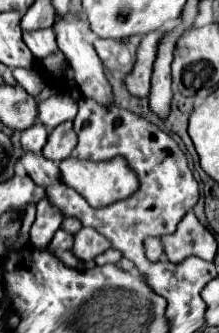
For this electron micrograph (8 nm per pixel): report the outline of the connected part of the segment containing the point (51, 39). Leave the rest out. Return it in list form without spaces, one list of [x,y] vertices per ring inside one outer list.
[[[43,28],[43,30],[33,30],[33,32],[23,32],[23,40],[27,44],[27,48],[33,52],[33,56],[45,58],[47,54],[55,54],[57,42],[55,42],[55,32],[53,28]]]

